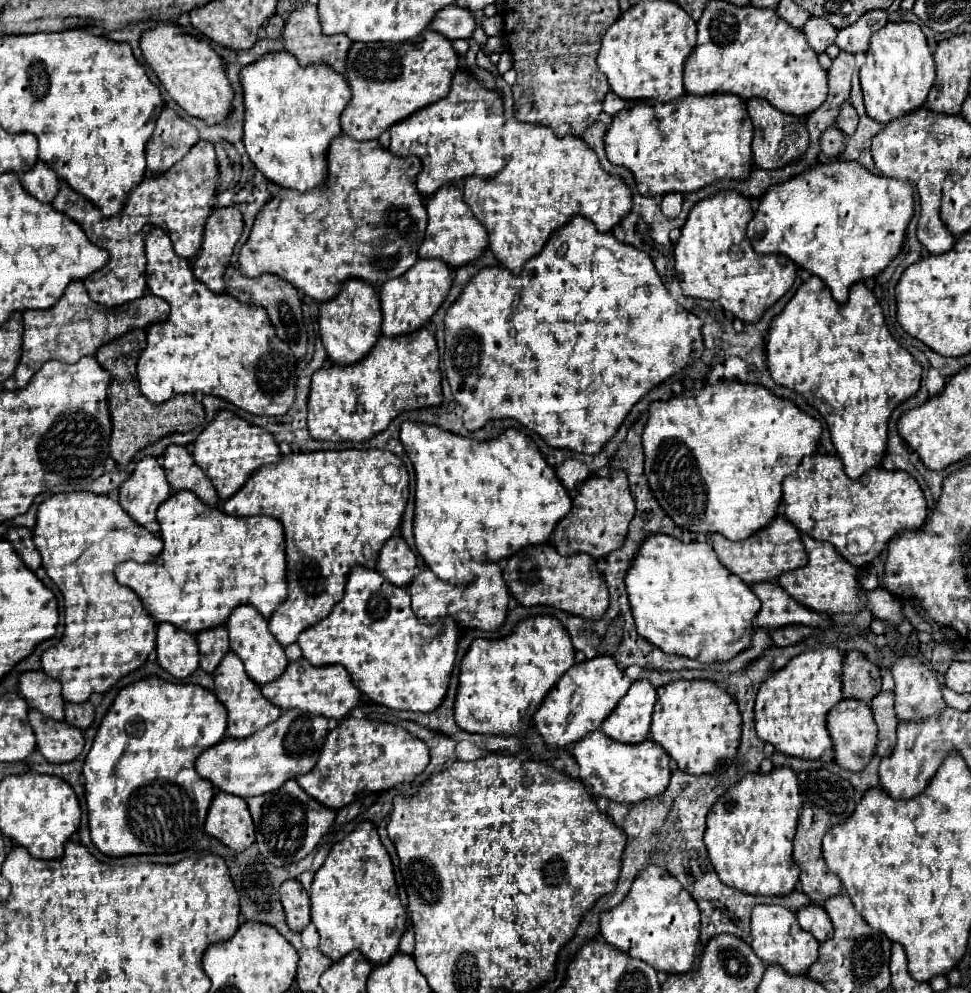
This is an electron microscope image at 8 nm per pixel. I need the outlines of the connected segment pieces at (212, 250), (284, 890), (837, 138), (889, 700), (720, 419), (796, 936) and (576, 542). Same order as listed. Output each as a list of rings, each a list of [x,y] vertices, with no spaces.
[[[214,209],[208,217],[204,243],[198,257],[192,261],[192,271],[214,293],[226,293],[224,271],[230,265],[242,229],[244,219],[236,209]]]
[[[288,879],[280,887],[286,923],[292,931],[304,931],[310,923],[310,895],[298,879]]]
[[[836,127],[828,129],[828,133],[824,133],[824,137],[820,139],[822,153],[826,157],[830,157],[830,159],[838,157],[842,153],[842,149],[844,149],[844,139],[846,137],[844,137],[844,133],[840,133],[840,129],[836,129]]]
[[[880,691],[870,701],[870,709],[872,709],[874,721],[878,725],[876,753],[880,757],[888,757],[894,751],[894,745],[896,745],[896,727],[898,727],[898,717],[894,713],[894,693],[892,691]]]
[[[738,381],[708,383],[696,393],[650,403],[650,419],[642,433],[646,479],[660,507],[680,529],[704,535],[720,533],[730,541],[744,541],[778,515],[784,477],[794,475],[802,459],[816,453],[820,435],[818,419],[808,417],[794,403],[772,395],[760,385]]]
[[[756,905],[752,911],[752,949],[768,965],[782,967],[788,975],[806,975],[818,959],[818,941],[800,929],[796,915],[778,905]]]
[[[612,471],[606,477],[590,477],[574,491],[572,511],[558,523],[552,537],[552,545],[562,557],[586,553],[594,559],[604,559],[606,555],[624,545],[632,517],[634,497],[630,493],[624,471]]]

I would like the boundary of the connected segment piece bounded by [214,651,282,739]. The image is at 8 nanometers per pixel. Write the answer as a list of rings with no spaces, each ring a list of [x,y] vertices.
[[[232,651],[226,653],[226,657],[218,665],[218,669],[214,671],[214,681],[216,681],[214,693],[224,703],[224,707],[228,709],[228,737],[246,739],[246,737],[258,733],[260,729],[264,729],[266,725],[274,723],[280,717],[282,711],[276,709],[276,705],[272,705],[262,695],[258,685],[252,685],[252,681],[248,681],[248,675],[244,673],[244,665],[236,657],[236,653],[232,653]]]

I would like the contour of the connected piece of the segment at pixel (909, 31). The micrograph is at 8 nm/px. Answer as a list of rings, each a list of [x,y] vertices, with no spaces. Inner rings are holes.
[[[888,23],[880,33],[872,35],[872,43],[866,53],[866,65],[860,69],[866,115],[882,125],[888,125],[896,117],[904,117],[924,107],[934,79],[936,69],[932,51],[920,25]]]

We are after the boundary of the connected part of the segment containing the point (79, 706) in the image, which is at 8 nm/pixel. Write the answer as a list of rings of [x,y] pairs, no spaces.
[[[66,703],[66,721],[86,731],[94,723],[94,705],[92,703]]]

